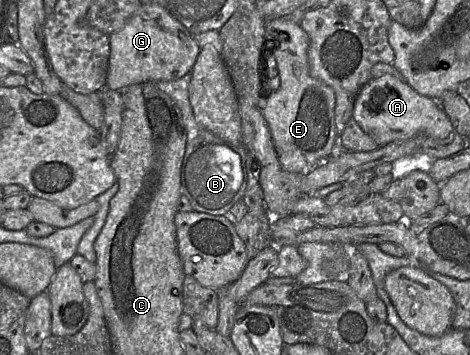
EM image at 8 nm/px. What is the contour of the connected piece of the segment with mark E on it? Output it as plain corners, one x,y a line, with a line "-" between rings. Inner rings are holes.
278,17
266,21
263,44
264,68
271,67
271,87
265,99
261,96
263,116
270,129
280,164
288,171
305,174
331,156
338,132
335,123
336,96
334,90
310,74
308,62
309,36
300,23
-
267,38
273,41
266,47

